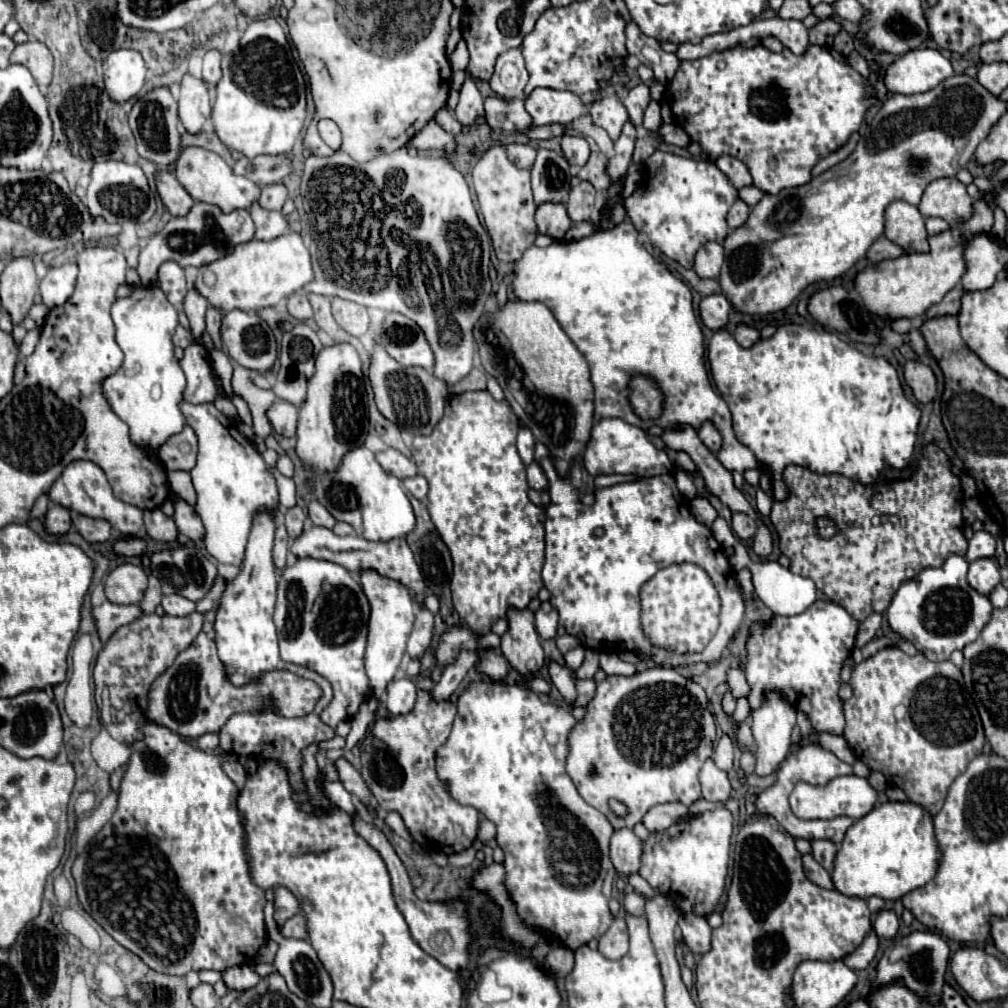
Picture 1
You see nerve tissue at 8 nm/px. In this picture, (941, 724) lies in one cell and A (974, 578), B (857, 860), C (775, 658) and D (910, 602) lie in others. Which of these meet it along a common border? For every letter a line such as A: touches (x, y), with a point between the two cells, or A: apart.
A: apart
B: touches (920, 807)
C: touches (844, 718)
D: touches (931, 659)

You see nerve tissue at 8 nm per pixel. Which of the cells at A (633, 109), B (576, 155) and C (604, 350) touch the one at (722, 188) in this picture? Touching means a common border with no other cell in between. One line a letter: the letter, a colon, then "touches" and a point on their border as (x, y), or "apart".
A: apart
B: apart
C: touches (634, 226)

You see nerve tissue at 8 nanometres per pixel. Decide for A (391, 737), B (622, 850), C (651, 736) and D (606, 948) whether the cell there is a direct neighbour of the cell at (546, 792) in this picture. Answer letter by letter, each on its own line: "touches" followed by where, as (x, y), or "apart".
A: touches (436, 770)
B: touches (609, 851)
C: touches (576, 786)
D: touches (608, 928)

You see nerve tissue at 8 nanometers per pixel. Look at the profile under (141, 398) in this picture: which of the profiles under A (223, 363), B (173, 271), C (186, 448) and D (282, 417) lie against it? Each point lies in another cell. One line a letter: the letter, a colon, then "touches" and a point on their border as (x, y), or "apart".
A: apart
B: touches (166, 296)
C: touches (168, 437)
D: apart

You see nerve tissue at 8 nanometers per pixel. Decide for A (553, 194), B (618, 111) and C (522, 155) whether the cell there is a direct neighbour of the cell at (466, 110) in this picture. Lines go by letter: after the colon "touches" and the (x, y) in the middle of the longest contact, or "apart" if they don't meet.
A: apart
B: apart
C: apart

